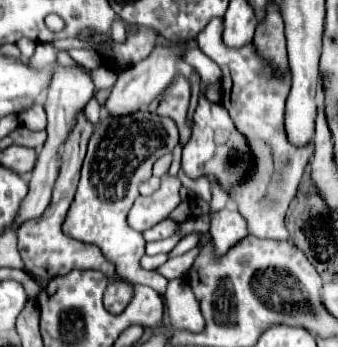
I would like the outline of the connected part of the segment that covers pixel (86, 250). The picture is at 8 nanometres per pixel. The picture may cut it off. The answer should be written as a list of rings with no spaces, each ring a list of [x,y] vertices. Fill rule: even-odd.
[[[84,113],[76,115],[76,127],[72,127],[72,135],[68,137],[68,147],[64,147],[64,159],[60,165],[60,175],[56,179],[56,187],[52,191],[54,193],[52,203],[48,205],[48,209],[44,211],[44,215],[40,219],[32,219],[18,229],[18,251],[22,257],[24,269],[26,269],[26,273],[30,273],[34,277],[54,279],[54,277],[66,275],[68,271],[74,271],[74,269],[94,269],[94,271],[104,271],[104,275],[114,275],[114,265],[102,257],[98,247],[70,239],[60,229],[64,223],[64,217],[70,209],[70,203],[74,199],[74,191],[76,191],[76,185],[80,179],[80,167],[82,167],[82,161],[86,155],[86,145],[88,145],[90,135],[92,135],[92,123],[84,117]]]

